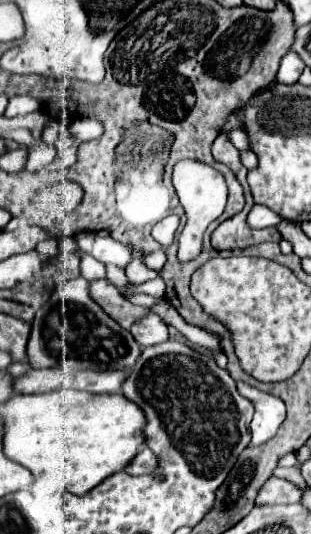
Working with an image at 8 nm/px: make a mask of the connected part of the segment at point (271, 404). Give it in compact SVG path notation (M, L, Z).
M236 381L238 385L238 391L252 399L254 401L254 407L256 407L256 413L254 413L254 419L252 419L252 441L250 445L256 447L256 445L262 445L266 439L272 439L280 427L280 423L284 421L286 417L286 407L282 403L282 399L278 397L272 397L248 383L242 383L242 381Z

